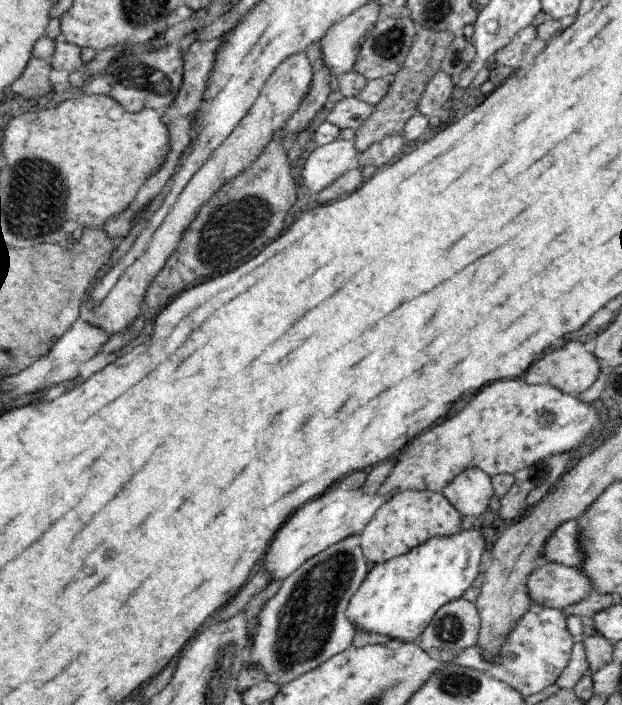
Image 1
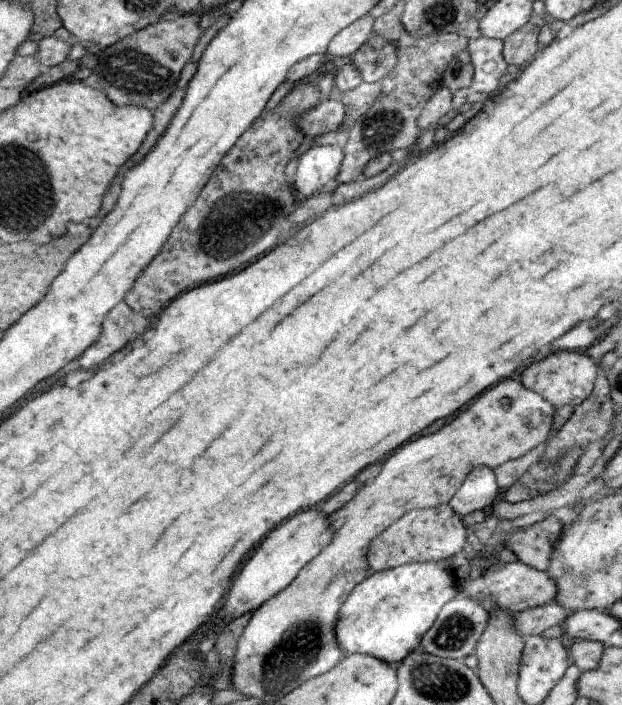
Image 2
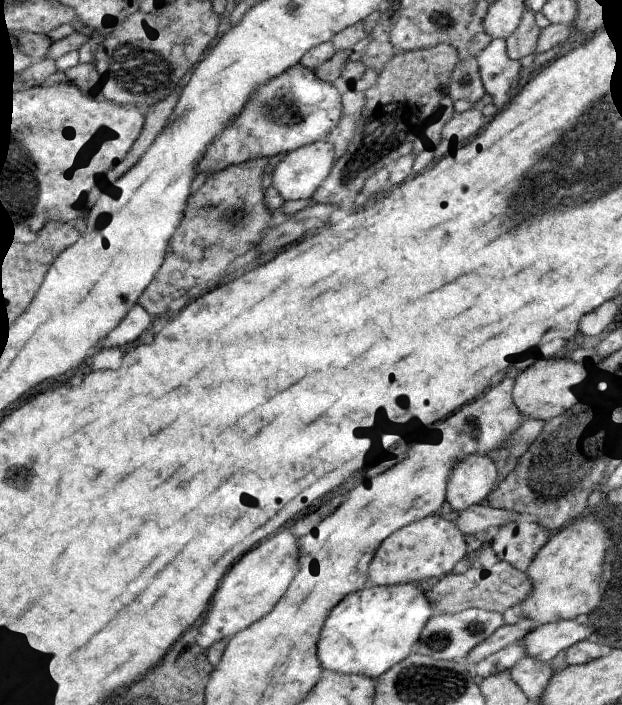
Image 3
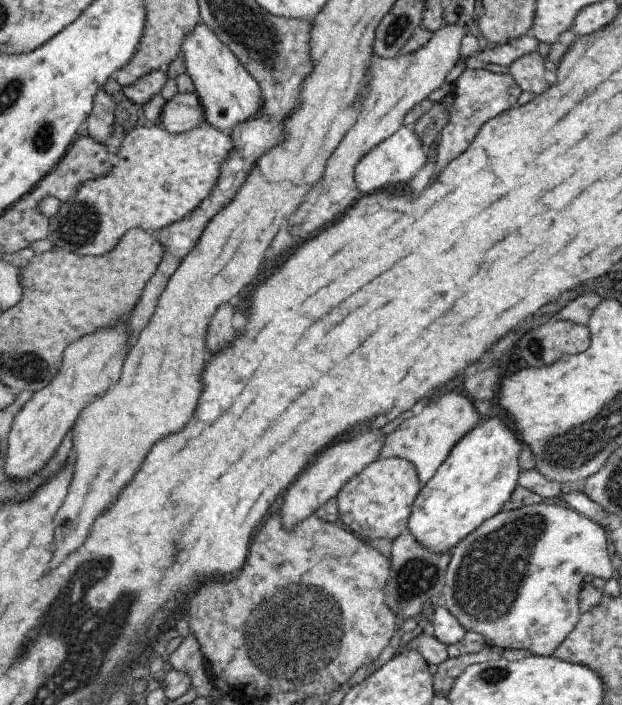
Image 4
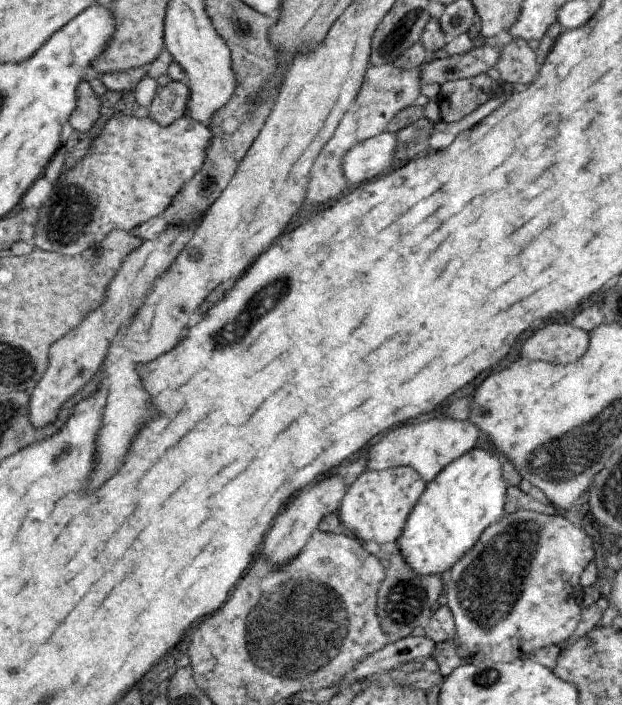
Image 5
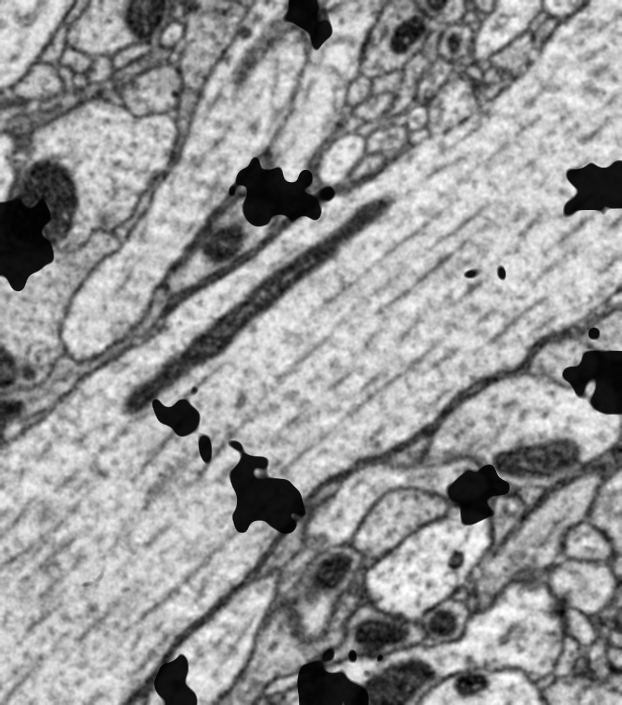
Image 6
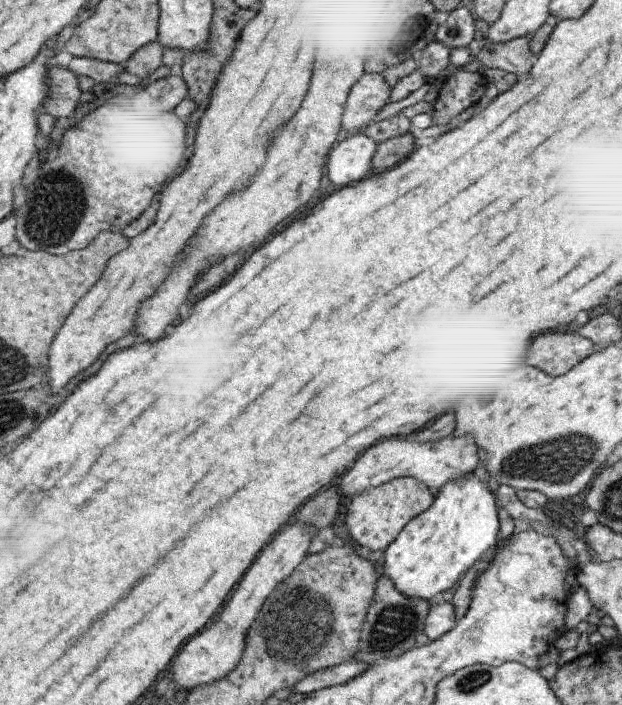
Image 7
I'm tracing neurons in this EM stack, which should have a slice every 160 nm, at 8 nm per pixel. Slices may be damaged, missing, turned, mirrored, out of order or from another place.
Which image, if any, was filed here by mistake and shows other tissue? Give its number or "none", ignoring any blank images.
none

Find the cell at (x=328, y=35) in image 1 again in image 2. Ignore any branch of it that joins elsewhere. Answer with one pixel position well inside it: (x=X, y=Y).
(x=353, y=36)

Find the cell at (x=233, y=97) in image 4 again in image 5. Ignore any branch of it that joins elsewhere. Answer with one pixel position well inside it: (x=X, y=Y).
(x=190, y=38)

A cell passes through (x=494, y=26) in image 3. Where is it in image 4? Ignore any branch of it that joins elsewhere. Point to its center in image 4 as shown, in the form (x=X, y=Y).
(x=557, y=5)

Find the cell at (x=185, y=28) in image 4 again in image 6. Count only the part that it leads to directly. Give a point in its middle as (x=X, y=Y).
(x=130, y=4)

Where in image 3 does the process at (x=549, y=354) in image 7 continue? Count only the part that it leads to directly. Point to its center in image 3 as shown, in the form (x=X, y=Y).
(x=552, y=387)

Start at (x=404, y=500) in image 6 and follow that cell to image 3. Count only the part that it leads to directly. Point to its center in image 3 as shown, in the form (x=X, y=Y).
(x=431, y=547)

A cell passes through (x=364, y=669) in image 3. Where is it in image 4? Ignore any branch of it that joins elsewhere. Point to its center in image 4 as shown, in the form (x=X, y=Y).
(x=479, y=476)

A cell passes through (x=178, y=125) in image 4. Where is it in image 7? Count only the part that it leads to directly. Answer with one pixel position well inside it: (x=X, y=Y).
(x=153, y=98)

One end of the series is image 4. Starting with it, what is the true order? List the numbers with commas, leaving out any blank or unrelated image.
4, 5, 7, 6, 1, 2, 3

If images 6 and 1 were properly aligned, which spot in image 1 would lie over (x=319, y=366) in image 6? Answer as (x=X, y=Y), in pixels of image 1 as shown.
(x=319, y=366)

